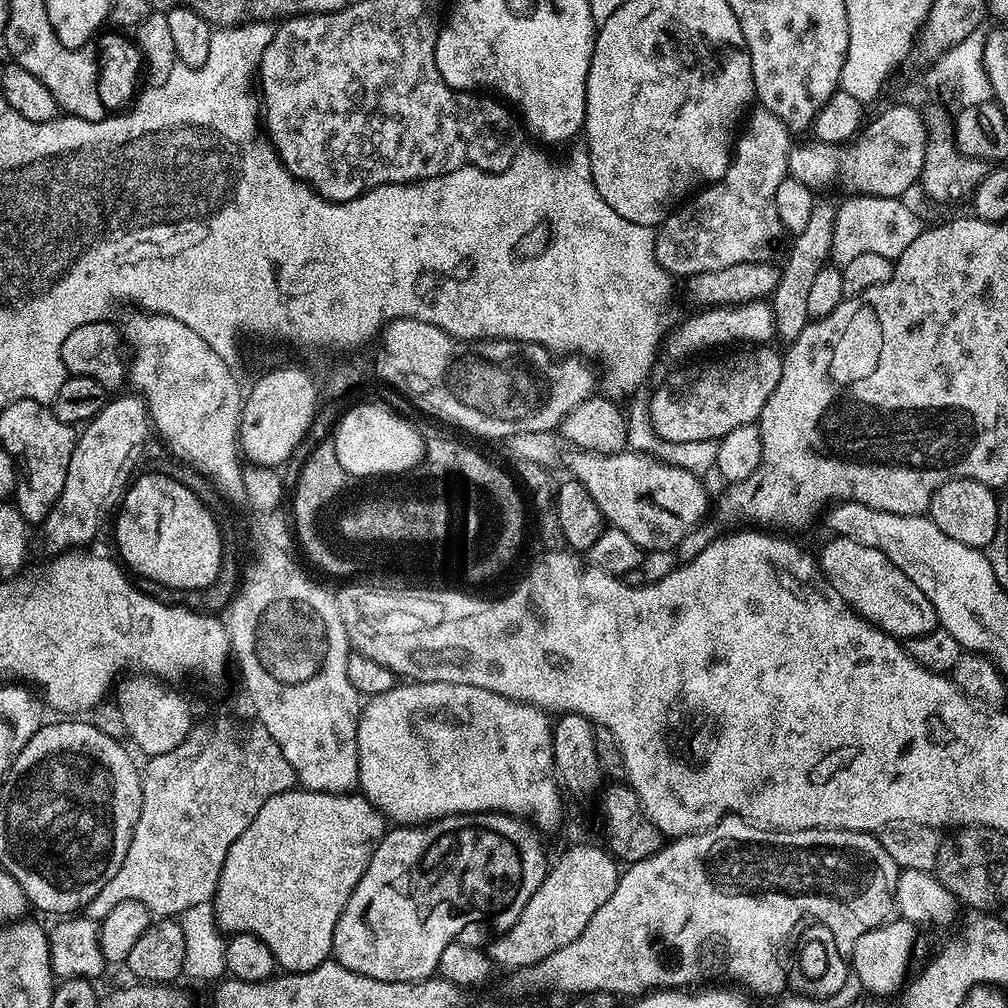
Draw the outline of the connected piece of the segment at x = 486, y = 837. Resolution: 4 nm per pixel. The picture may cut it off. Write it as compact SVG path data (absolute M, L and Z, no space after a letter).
M467 812L457 816L444 816L441 820L431 820L429 824L389 827L374 850L358 886L354 886L338 918L338 926L334 926L332 956L339 964L346 966L346 970L354 970L358 974L366 974L366 978L378 978L382 982L414 982L437 975L442 950L446 950L446 946L457 941L461 944L484 946L510 930L514 922L518 922L518 914L522 914L526 902L530 902L534 890L538 890L550 867L550 856L544 853L544 844L540 839L541 833L527 819L509 816L507 812Z

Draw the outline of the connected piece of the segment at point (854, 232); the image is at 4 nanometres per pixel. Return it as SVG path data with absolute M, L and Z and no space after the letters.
M849 195L844 205L836 209L836 221L833 224L833 246L831 263L842 266L851 262L858 254L882 254L882 258L895 261L896 257L918 238L922 223L899 199L894 197L876 197Z

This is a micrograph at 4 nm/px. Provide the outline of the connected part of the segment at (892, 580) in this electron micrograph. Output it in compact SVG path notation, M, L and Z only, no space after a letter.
M832 536L824 544L824 549L818 555L818 568L828 575L832 583L831 591L839 596L849 608L859 616L877 624L883 632L888 632L897 638L921 636L932 632L938 626L934 606L930 606L930 598L918 590L882 550L874 550L874 546L862 546L862 542Z

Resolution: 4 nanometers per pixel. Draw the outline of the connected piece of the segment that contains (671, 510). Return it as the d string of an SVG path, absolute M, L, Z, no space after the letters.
M568 450L564 464L568 467L567 475L590 490L590 498L598 502L598 510L602 510L605 521L622 530L645 553L675 549L682 538L703 521L700 519L707 512L709 515L708 492L697 473L657 460L655 455L644 451L602 454Z

